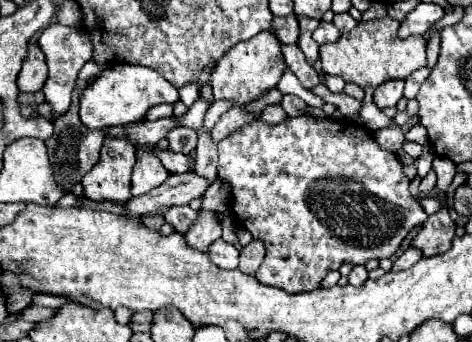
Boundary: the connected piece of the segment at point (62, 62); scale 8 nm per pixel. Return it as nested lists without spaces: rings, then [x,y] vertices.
[[[56,23],[56,25],[50,25],[42,31],[38,45],[40,45],[40,49],[46,57],[46,65],[48,65],[48,79],[44,83],[42,93],[46,97],[46,103],[52,107],[52,113],[64,115],[70,107],[70,101],[72,101],[70,97],[72,97],[72,89],[76,85],[78,71],[82,69],[82,65],[86,61],[92,59],[92,41],[84,31]]]

